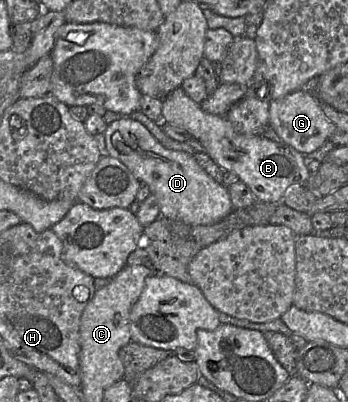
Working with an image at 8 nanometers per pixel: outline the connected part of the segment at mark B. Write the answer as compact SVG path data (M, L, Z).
M176 88L162 100L162 119L165 123L187 130L197 139L214 162L224 171L235 173L253 192L258 201L281 203L293 185L305 185L311 172L304 155L287 149L264 136L243 135L235 131L225 116L203 111L182 89Z

